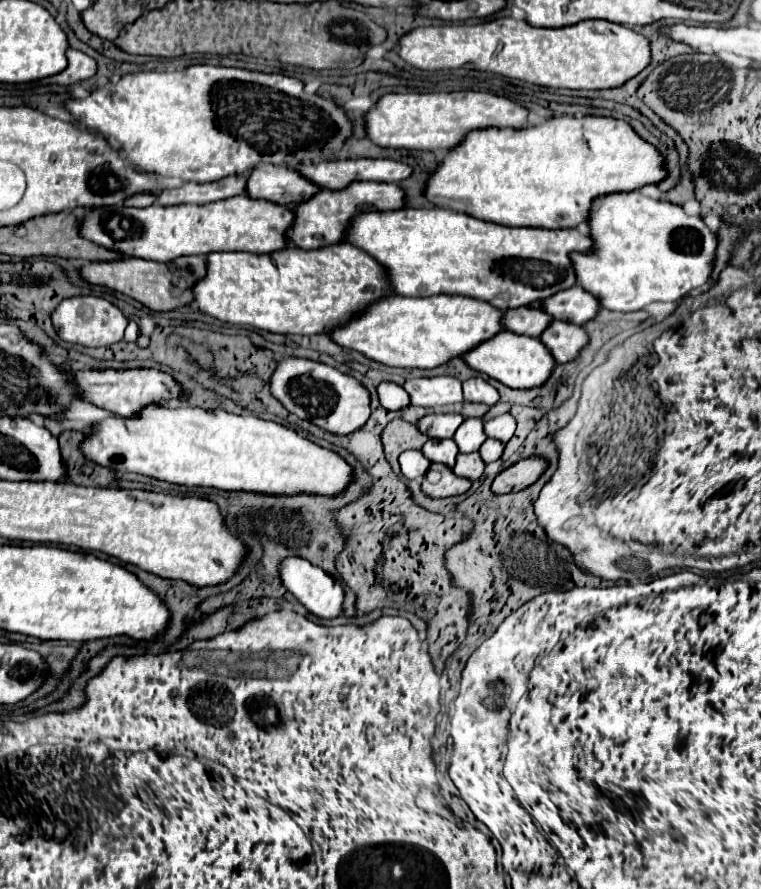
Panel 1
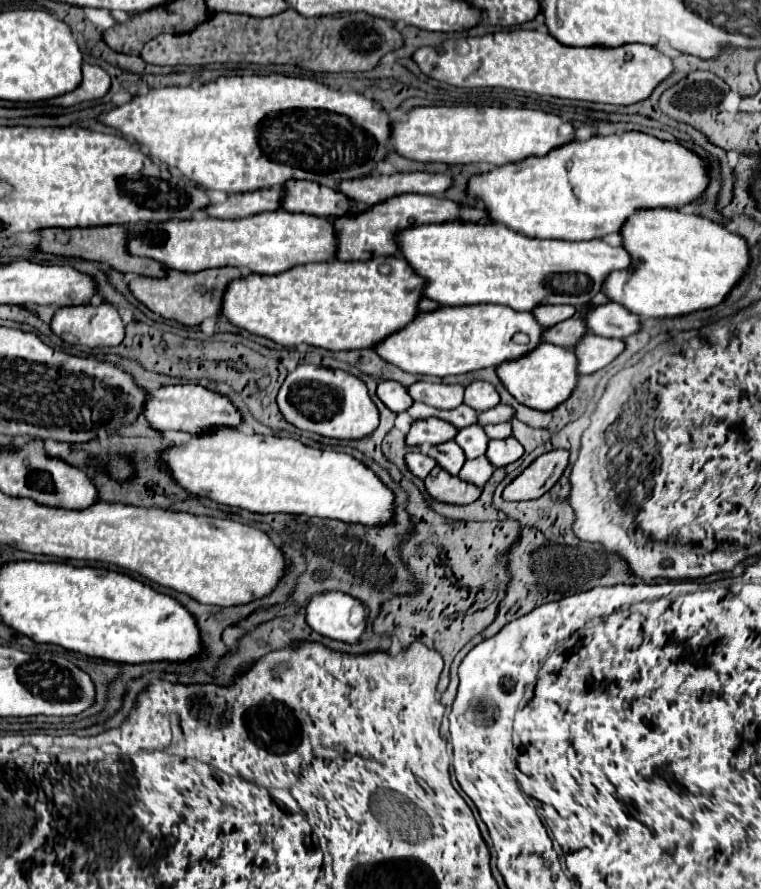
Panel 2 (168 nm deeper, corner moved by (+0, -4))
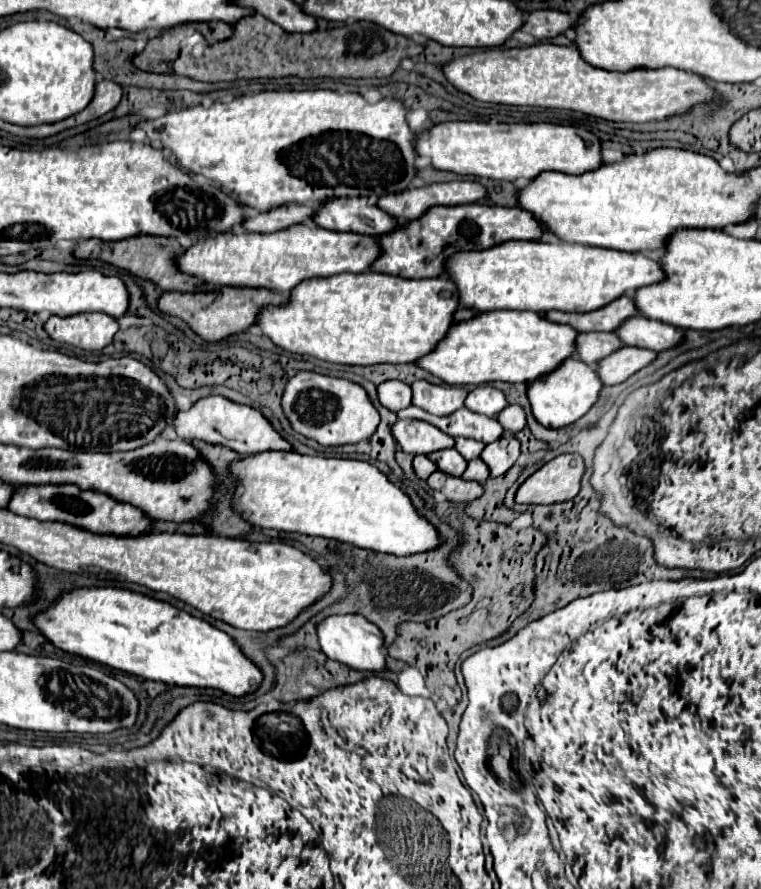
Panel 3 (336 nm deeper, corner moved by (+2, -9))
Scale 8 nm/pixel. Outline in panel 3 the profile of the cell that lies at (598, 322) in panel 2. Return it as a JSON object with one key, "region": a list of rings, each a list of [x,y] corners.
{"region":[[[636,316],[634,320],[626,320],[626,324],[618,328],[616,336],[622,336],[622,340],[626,340],[626,346],[638,346],[660,352],[676,346],[682,340],[682,330],[658,320]]]}

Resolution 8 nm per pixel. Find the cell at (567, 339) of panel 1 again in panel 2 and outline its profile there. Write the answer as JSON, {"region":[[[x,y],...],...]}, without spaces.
{"region":[[[586,335],[584,339],[580,339],[578,347],[574,349],[576,357],[580,359],[580,375],[590,375],[608,367],[624,349],[626,343],[620,339]]]}

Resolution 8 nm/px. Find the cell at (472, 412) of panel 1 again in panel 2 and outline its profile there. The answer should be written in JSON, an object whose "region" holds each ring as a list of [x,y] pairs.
{"region":[[[500,403],[494,409],[480,413],[480,423],[504,423],[504,421],[510,421],[514,415],[516,415],[514,407]]]}

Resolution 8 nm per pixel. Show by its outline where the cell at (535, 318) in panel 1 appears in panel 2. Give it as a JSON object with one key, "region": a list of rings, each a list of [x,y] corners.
{"region":[[[570,317],[554,327],[548,329],[548,335],[544,335],[544,341],[566,347],[566,349],[574,349],[576,343],[588,333],[588,325],[584,323],[584,319],[580,317]]]}

